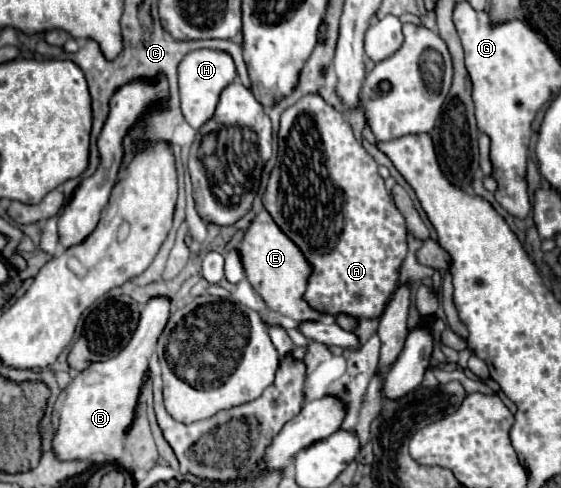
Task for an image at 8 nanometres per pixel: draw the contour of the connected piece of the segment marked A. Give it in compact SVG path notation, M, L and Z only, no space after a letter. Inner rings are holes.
M307 94L307 98L301 98L281 114L279 156L263 194L263 206L313 266L305 292L311 308L331 316L345 312L357 320L383 314L387 296L395 290L399 268L407 254L405 218L395 208L383 178L377 174L375 160L355 140L349 122L319 94ZM329 180L339 192L329 192Z

